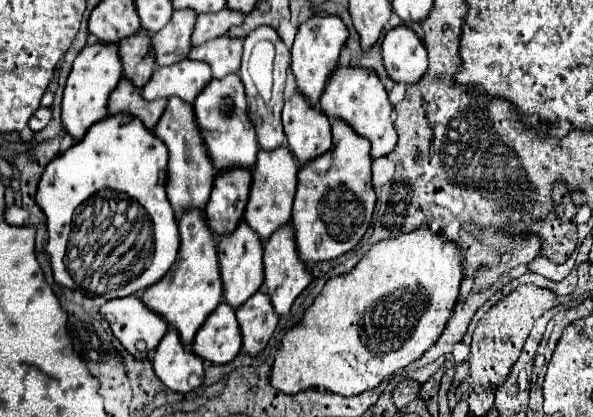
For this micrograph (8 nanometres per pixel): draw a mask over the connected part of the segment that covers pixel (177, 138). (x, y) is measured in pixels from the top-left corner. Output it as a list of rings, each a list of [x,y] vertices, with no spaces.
[[[170,98],[164,114],[154,128],[154,134],[160,140],[164,140],[164,144],[170,150],[166,194],[168,194],[168,200],[170,200],[176,216],[184,214],[190,208],[204,208],[210,198],[210,188],[212,188],[216,170],[208,156],[200,130],[196,126],[196,118],[192,114],[192,104],[180,100],[180,98]]]

